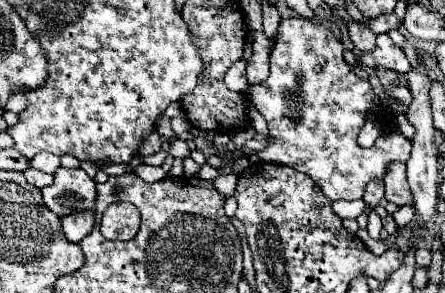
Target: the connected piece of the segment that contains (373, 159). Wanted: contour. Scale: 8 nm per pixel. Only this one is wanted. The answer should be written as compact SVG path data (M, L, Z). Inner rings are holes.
M282 19L278 27L278 37L274 41L274 49L270 53L270 77L264 83L250 85L248 95L252 99L252 105L268 121L270 135L274 137L274 143L270 143L258 153L260 159L268 163L288 165L300 173L310 175L312 181L320 187L320 191L332 201L362 199L366 185L374 179L382 179L388 169L388 163L408 161L412 143L400 133L380 136L377 144L370 149L364 149L356 143L362 123L374 105L372 85L348 67L348 63L342 57L340 39L330 29L312 23L312 19Z

